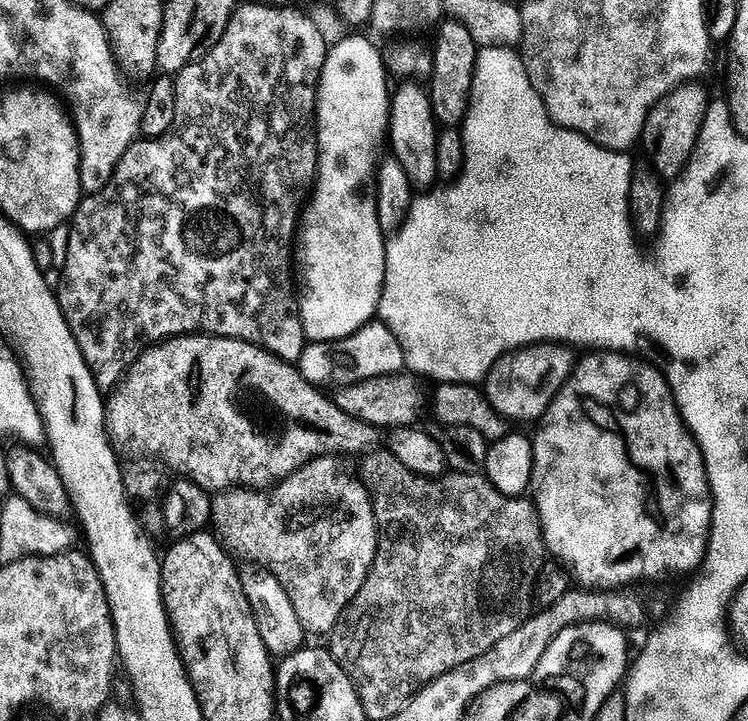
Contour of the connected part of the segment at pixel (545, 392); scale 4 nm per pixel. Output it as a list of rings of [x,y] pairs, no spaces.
[[[541,345],[515,353],[491,377],[490,399],[494,410],[498,410],[498,414],[509,422],[536,419],[539,421],[547,416],[548,409],[556,403],[556,397],[563,390],[564,383],[572,376],[574,359],[572,360],[568,352],[571,351],[564,346]]]

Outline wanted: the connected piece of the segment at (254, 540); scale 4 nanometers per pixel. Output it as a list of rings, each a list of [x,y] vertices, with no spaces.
[[[321,456],[267,490],[239,486],[233,487],[233,492],[225,490],[215,497],[212,506],[212,524],[220,524],[223,543],[233,549],[241,548],[260,563],[257,565],[271,571],[290,594],[294,610],[308,634],[334,631],[344,611],[357,603],[378,564],[380,520],[372,496],[356,477],[352,463],[351,459],[340,456]]]

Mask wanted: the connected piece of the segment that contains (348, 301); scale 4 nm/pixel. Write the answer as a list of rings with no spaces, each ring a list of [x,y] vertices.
[[[352,34],[349,40],[341,44],[333,43],[328,53],[322,81],[322,99],[318,104],[318,124],[323,129],[320,175],[314,189],[314,199],[302,216],[304,280],[308,283],[306,324],[311,335],[320,342],[347,340],[373,323],[382,308],[384,277],[388,275],[388,244],[380,224],[376,201],[371,195],[360,196],[360,191],[367,186],[371,176],[373,179],[377,175],[376,151],[389,135],[392,96],[390,88],[388,90],[388,68],[384,65],[383,54],[360,35],[364,34]]]

